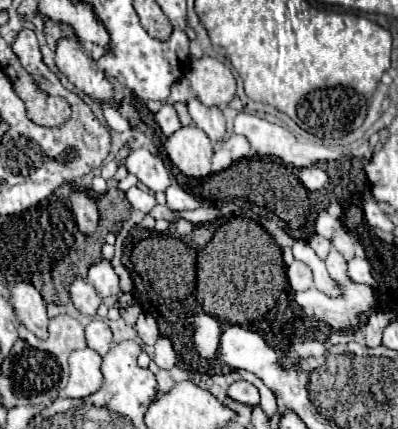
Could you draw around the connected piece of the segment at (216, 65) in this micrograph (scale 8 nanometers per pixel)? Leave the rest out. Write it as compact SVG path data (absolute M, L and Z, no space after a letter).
M212 56L194 60L186 78L190 90L206 106L226 106L236 94L236 80L230 68Z

